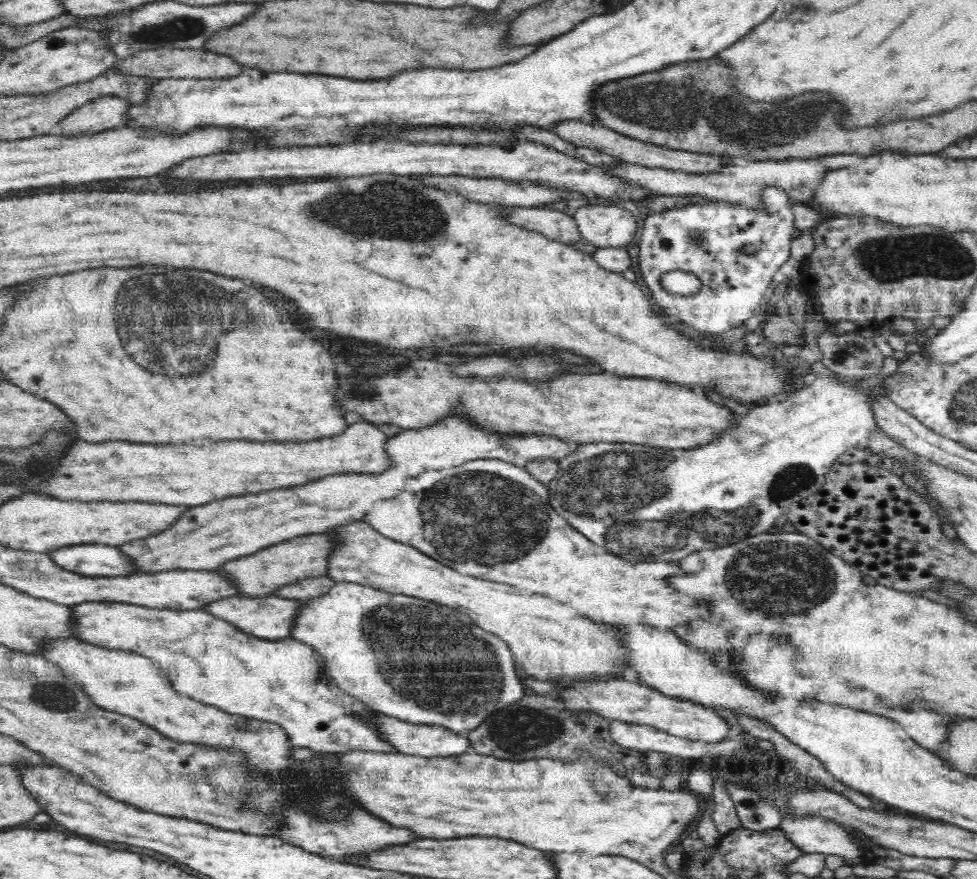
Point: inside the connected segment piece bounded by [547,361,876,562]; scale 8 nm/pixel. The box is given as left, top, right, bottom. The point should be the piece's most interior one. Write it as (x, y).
(740, 483)

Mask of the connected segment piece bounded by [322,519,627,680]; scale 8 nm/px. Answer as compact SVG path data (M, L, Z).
M363 519L338 523L322 533L323 536L330 538L331 547L328 558L325 560L325 575L330 580L335 583L360 583L364 586L388 591L390 594L405 594L438 602L446 607L458 608L458 611L469 616L476 626L500 637L500 640L508 645L511 654L515 656L514 660L528 675L540 680L554 680L560 677L570 677L570 679L604 676L627 677L627 670L623 670L623 666L621 666L623 650L619 648L615 636L608 638L608 636L600 634L600 630L596 630L598 624L576 614L574 610L568 610L566 606L556 606L552 602L548 602L548 598L540 598L534 594L520 594L498 582L461 575L416 547L385 537Z

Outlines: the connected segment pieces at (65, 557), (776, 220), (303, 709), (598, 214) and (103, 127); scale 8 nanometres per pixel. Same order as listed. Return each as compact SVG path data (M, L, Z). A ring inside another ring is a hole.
M82 543L60 546L46 553L56 566L84 576L126 574L124 562L120 562L120 554L116 552L114 546Z
M775 188L764 190L759 206L762 206L762 211L728 206L723 203L704 204L704 206L688 205L684 208L668 209L646 220L638 244L639 268L656 304L668 319L682 320L691 327L702 328L700 330L702 334L716 336L732 327L738 327L753 316L758 304L774 282L772 276L790 257L789 244L794 231L791 203L782 191ZM699 232L706 235L706 242L702 246L690 244L687 238L692 233ZM672 272L683 272L695 276L699 282L697 291L680 294L668 290L664 285L664 276Z
M82 602L82 604L70 605L72 610L67 622L67 628L69 628L69 636L76 637L81 641L89 642L94 646L109 648L109 649L120 649L129 650L130 652L141 654L146 658L150 658L158 665L158 668L162 669L164 676L167 677L168 682L171 683L171 687L179 693L187 694L194 700L218 707L228 714L248 716L250 719L256 719L263 721L264 723L274 723L282 727L285 732L287 742L290 746L308 746L312 749L319 751L328 751L332 753L334 751L345 751L350 749L362 749L362 750L388 750L391 748L388 744L384 744L369 728L366 728L359 720L355 720L352 713L356 711L363 711L368 709L367 706L357 700L356 697L346 694L340 690L329 677L326 672L326 668L321 661L320 655L308 645L298 642L292 639L290 636L281 638L278 641L270 641L261 638L253 637L248 633L242 632L233 625L231 622L225 621L224 619L213 617L211 614L202 610L164 610L164 608L148 608L148 606L132 606L132 604L126 604L126 602Z
M592 202L577 209L573 217L582 236L599 248L627 247L638 230L634 214L615 204Z
M99 98L68 113L54 129L54 136L89 137L124 127L126 102L118 98Z

